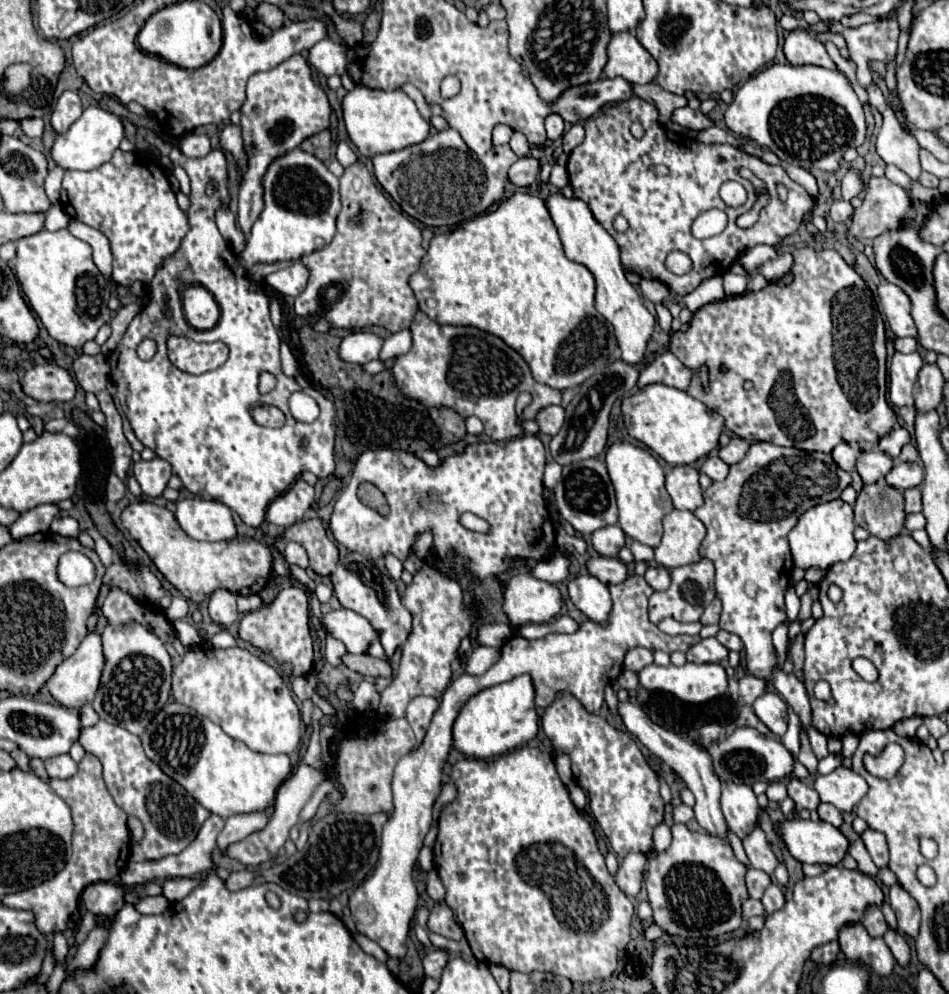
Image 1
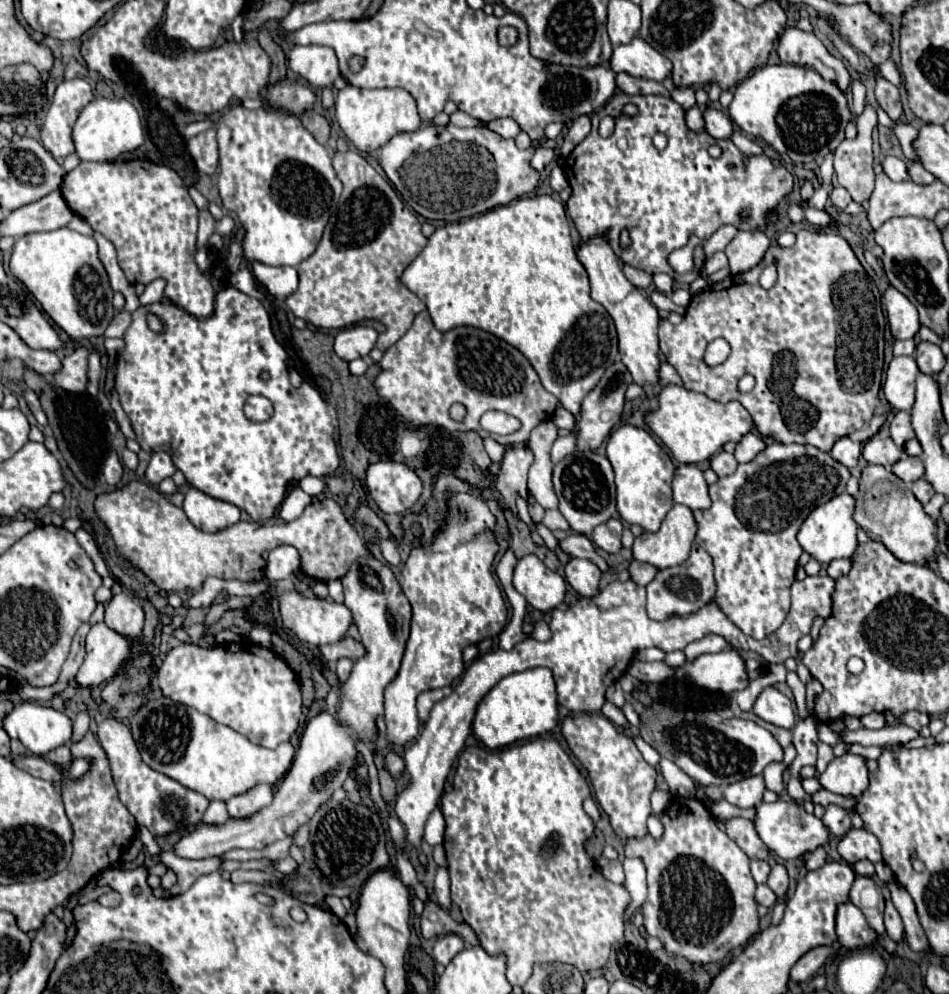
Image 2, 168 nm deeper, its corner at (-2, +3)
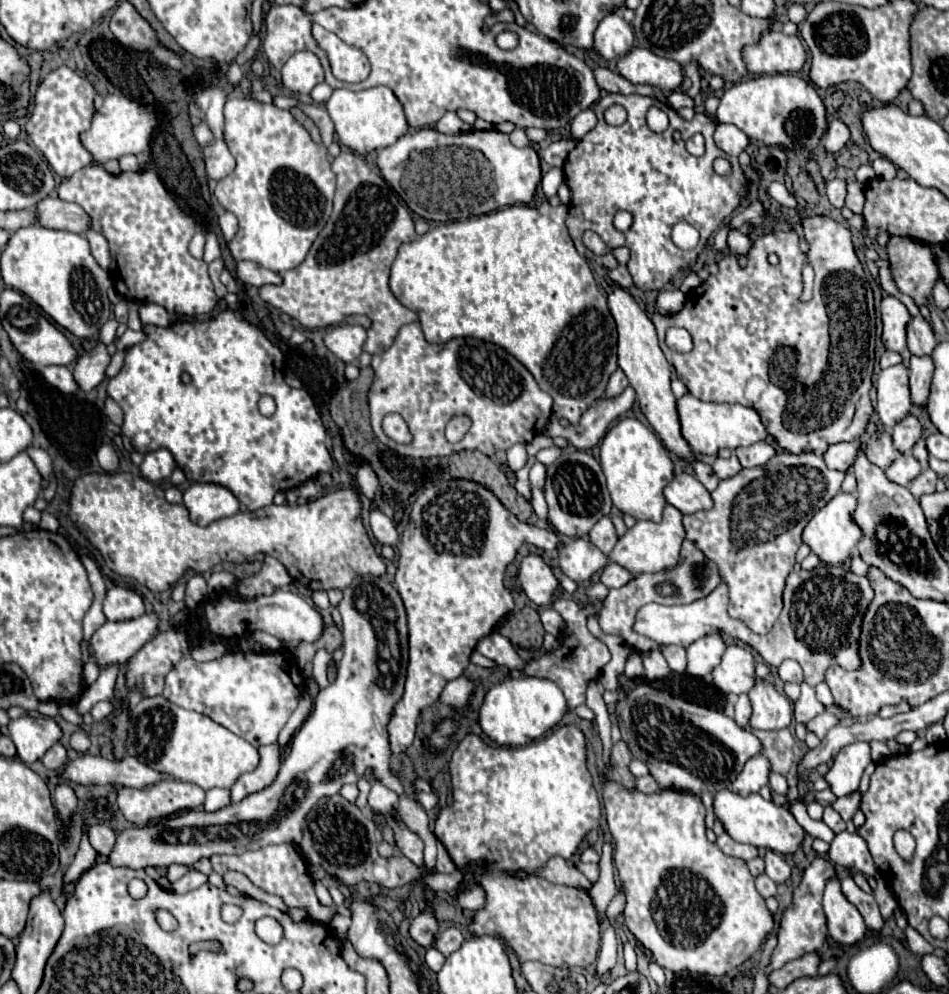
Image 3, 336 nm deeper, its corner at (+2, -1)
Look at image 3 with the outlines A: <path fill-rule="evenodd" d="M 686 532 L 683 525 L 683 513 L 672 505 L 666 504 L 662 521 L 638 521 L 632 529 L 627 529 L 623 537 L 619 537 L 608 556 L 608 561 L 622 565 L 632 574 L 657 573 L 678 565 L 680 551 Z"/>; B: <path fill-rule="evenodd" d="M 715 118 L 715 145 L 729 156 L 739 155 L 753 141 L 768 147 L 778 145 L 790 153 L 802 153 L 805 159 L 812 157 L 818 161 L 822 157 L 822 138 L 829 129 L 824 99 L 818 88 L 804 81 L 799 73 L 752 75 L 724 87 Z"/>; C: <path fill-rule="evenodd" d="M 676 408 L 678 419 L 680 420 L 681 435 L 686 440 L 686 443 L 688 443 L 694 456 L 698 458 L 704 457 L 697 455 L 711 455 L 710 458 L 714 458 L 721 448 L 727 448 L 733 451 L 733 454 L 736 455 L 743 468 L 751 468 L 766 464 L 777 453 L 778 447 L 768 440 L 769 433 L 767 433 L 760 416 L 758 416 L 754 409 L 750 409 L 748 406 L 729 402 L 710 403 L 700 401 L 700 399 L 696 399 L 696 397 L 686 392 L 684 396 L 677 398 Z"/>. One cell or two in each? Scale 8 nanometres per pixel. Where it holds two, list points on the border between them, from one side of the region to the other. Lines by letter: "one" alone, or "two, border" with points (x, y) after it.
A: one
B: two, border (717, 122), (733, 124), (750, 140)
C: two, border (767, 440), (763, 439), (755, 443), (736, 446), (732, 450)

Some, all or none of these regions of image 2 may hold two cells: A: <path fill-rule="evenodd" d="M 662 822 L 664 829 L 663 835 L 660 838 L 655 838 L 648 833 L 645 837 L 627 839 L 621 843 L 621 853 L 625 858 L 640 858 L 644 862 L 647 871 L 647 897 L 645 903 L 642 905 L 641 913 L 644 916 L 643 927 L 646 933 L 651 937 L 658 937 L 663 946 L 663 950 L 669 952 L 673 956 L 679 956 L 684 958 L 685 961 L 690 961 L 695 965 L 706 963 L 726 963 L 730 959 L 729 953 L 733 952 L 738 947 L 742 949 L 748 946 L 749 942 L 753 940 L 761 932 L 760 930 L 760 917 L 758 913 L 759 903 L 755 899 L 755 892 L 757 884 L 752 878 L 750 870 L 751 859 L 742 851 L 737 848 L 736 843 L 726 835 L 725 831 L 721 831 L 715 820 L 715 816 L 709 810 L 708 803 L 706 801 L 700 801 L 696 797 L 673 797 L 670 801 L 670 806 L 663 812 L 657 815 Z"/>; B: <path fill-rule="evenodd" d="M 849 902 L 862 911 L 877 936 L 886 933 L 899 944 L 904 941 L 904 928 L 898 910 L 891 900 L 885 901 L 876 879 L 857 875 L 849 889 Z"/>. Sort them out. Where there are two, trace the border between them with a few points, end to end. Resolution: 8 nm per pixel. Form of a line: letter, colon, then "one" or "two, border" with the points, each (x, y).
A: one
B: two, border (885, 901), (882, 914), (885, 932)

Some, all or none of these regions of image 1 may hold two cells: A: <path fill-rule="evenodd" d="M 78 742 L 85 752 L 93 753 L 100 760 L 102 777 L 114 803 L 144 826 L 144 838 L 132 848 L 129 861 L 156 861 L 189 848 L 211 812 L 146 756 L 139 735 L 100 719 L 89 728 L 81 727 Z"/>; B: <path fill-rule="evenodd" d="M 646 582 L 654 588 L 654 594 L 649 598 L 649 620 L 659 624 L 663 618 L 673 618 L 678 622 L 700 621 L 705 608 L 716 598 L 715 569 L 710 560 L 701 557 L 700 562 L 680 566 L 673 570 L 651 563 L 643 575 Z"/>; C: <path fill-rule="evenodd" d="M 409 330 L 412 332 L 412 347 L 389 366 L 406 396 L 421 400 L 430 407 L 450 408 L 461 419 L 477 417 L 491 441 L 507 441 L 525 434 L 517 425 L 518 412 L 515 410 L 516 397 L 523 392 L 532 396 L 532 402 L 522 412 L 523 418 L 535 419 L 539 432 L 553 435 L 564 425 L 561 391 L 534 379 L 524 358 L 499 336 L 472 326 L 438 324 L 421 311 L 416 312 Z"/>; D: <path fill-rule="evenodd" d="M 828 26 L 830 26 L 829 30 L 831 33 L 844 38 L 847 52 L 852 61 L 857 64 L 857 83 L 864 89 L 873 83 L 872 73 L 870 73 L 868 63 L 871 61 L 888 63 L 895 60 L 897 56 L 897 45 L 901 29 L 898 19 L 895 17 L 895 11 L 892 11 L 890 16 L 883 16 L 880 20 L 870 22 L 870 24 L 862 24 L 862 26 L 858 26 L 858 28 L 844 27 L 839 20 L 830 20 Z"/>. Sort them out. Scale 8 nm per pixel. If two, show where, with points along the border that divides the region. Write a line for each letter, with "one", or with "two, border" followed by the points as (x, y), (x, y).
A: one
B: two, border (671, 571), (669, 586), (655, 591)
C: two, border (559, 405), (548, 404), (542, 407), (535, 414), (535, 418)
D: one

